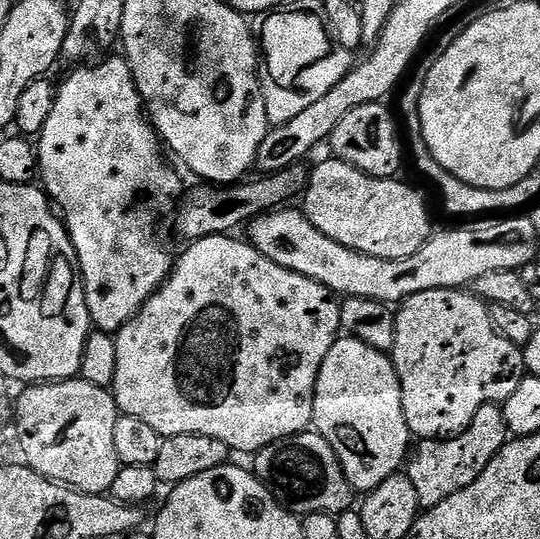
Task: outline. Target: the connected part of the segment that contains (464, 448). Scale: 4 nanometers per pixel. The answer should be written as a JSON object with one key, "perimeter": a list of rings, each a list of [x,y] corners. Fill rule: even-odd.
{"perimeter":[[[490,403],[477,409],[477,417],[454,439],[424,439],[414,448],[405,473],[409,481],[417,488],[417,501],[420,508],[426,509],[441,505],[445,497],[453,497],[453,493],[461,493],[497,457],[497,453],[509,441],[509,432],[505,425],[502,406]],[[415,455],[415,456],[414,456]],[[411,463],[411,464],[410,464]]]}

